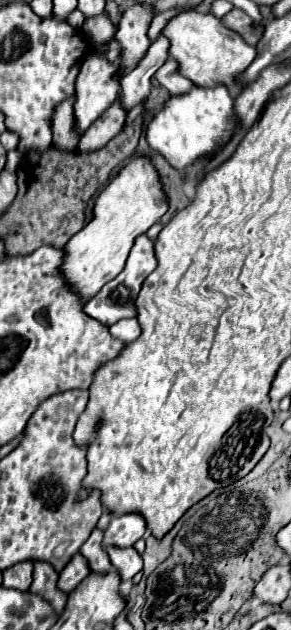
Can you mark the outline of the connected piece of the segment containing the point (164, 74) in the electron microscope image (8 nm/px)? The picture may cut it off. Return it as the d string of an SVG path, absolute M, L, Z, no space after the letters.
M169 58L155 74L155 78L159 80L161 86L165 86L169 90L171 96L179 96L179 94L187 94L195 84L191 80L187 80L185 76L179 74L179 64Z

